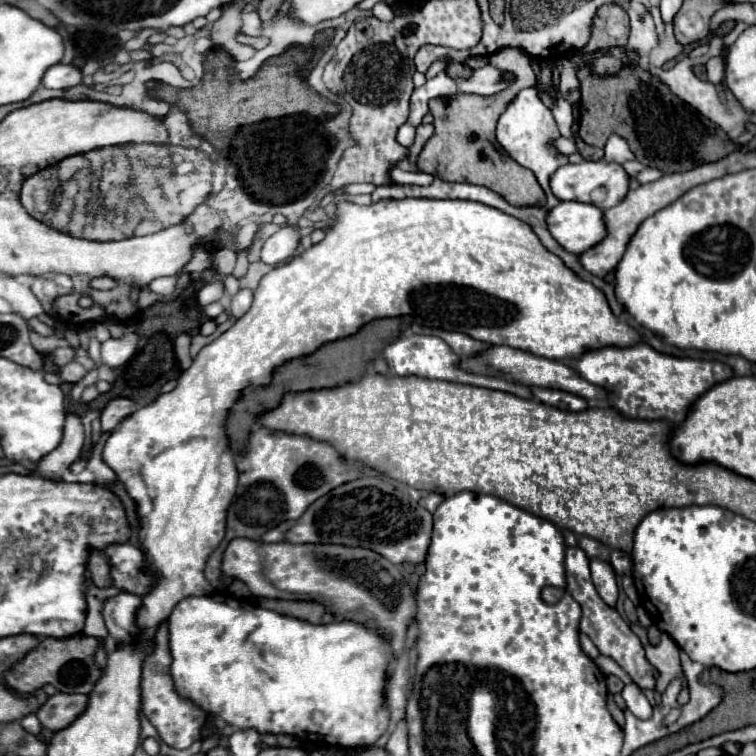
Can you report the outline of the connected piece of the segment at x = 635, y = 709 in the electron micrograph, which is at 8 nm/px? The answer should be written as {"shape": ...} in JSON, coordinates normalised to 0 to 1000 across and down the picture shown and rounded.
{"shape":[[[841,905],[825,907],[823,923],[828,926],[831,939],[833,939],[839,947],[844,947],[847,952],[854,952],[854,950],[862,947],[862,934],[860,934],[860,929],[854,926],[854,921],[849,918],[849,913],[847,913]]]}

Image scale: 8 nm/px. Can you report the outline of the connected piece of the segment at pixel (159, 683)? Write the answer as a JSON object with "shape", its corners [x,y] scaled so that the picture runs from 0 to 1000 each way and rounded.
{"shape":[[[220,820],[209,828],[209,833],[201,844],[201,862],[188,876],[185,910],[188,910],[185,939],[201,955],[201,960],[209,966],[214,981],[220,981],[228,989],[243,992],[243,989],[254,987],[254,981],[265,979],[265,963],[267,963],[272,947],[270,947],[267,937],[262,937],[257,929],[235,921],[235,915],[230,910],[230,899],[225,894],[225,857],[222,857],[222,825],[220,825]]]}

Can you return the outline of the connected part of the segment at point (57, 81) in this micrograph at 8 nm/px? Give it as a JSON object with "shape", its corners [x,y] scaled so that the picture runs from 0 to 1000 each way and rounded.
{"shape":[[[71,85],[69,90],[61,93],[58,103],[56,103],[56,114],[61,116],[95,116],[108,111],[108,95],[106,90],[95,87],[95,85]]]}

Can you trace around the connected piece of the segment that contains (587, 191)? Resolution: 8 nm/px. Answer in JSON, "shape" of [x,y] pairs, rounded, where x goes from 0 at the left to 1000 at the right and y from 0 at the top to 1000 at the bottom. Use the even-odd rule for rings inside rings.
{"shape":[[[772,212],[767,217],[746,217],[728,235],[728,249],[738,265],[775,267],[796,278],[810,275],[812,270],[820,270],[831,254],[831,246],[833,246],[833,233],[828,230],[825,220],[815,214],[802,214],[802,212],[788,212],[788,214]]]}

